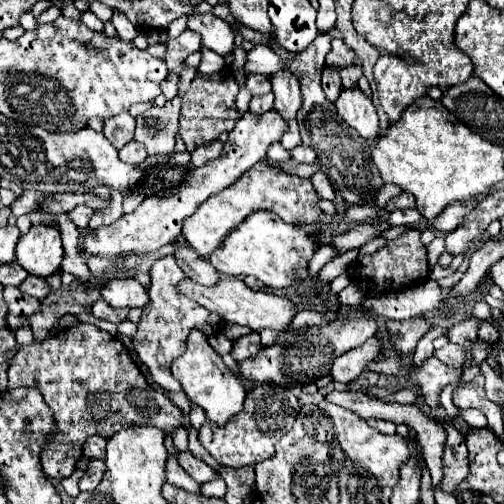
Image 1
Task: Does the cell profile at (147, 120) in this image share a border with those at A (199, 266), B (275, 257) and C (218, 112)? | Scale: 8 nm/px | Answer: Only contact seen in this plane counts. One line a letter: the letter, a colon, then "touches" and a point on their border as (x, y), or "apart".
A: apart
B: apart
C: touches (179, 114)

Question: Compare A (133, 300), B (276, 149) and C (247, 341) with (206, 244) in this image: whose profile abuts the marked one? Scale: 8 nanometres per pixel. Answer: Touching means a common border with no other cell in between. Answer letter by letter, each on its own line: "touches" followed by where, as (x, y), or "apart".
A: apart
B: touches (271, 161)
C: apart

